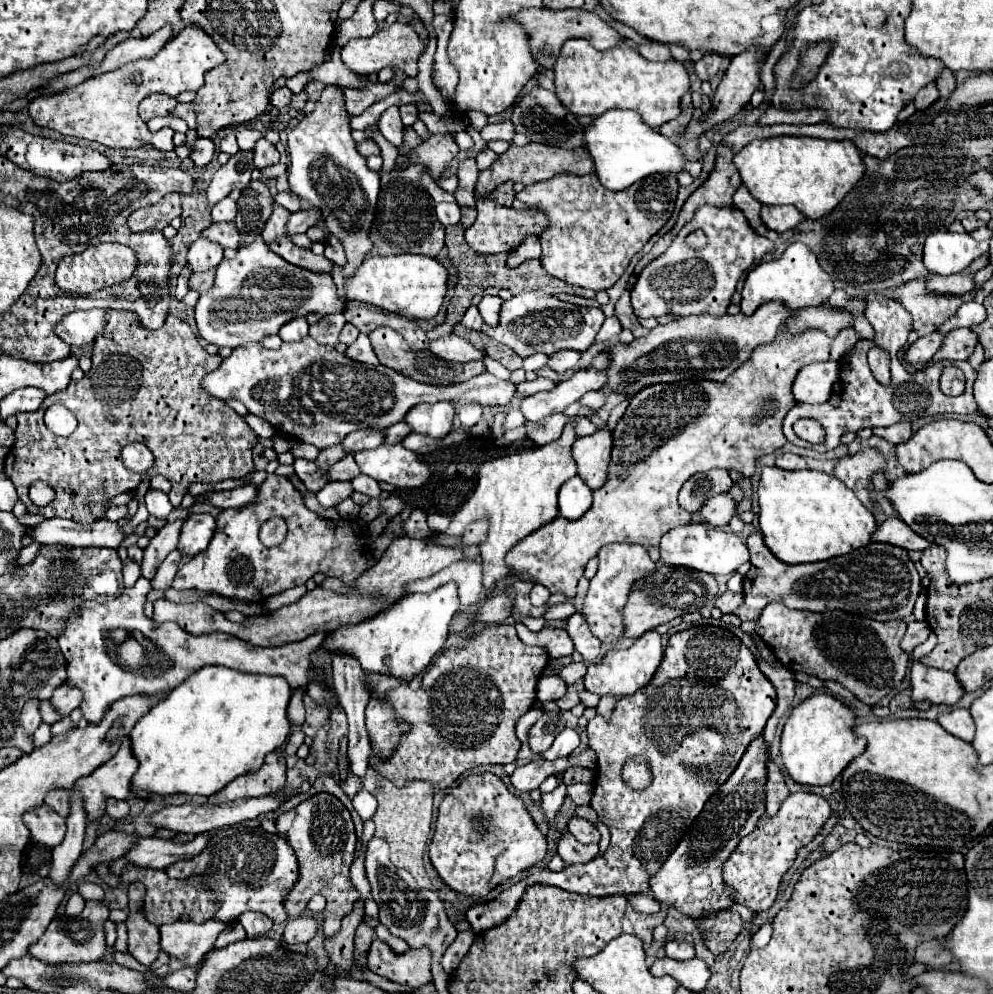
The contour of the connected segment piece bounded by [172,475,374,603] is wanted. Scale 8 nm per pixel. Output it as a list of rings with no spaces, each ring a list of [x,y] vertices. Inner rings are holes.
[[[268,475],[258,487],[258,503],[242,507],[238,511],[224,509],[216,519],[218,527],[210,545],[186,561],[172,587],[176,591],[198,589],[204,593],[218,593],[228,599],[264,603],[268,597],[304,585],[318,571],[328,577],[338,577],[346,585],[354,583],[364,569],[374,565],[368,545],[358,545],[358,535],[346,521],[322,519],[310,509],[306,509],[300,491],[290,483],[288,477]],[[270,517],[284,517],[288,523],[288,535],[282,545],[264,547],[258,539],[260,525]]]

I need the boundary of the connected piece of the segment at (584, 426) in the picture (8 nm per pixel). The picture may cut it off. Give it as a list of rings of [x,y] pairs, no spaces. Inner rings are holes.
[[[579,418],[575,428],[577,437],[591,435],[597,431],[597,427],[586,418]]]

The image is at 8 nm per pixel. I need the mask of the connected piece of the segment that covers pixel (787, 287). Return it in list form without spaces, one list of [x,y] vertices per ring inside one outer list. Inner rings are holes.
[[[792,243],[778,259],[760,263],[748,273],[742,289],[740,309],[744,315],[752,315],[766,301],[782,301],[786,307],[796,307],[796,309],[814,307],[822,305],[832,293],[834,293],[834,283],[830,275],[820,267],[812,249],[804,243]]]

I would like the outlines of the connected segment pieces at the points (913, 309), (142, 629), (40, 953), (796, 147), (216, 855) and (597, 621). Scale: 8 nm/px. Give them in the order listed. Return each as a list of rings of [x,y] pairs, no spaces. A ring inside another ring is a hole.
[[[928,277],[886,289],[886,297],[900,303],[912,315],[912,327],[918,337],[936,331],[946,319],[956,315],[960,303],[972,301],[974,295],[976,291],[968,291],[966,295],[934,295],[928,291]]]
[[[140,577],[134,587],[124,589],[122,595],[106,603],[84,601],[70,611],[64,631],[58,635],[60,651],[66,659],[68,685],[82,691],[80,711],[88,723],[100,723],[110,705],[134,693],[170,693],[182,683],[190,671],[206,663],[224,665],[244,673],[282,675],[290,681],[292,689],[306,687],[306,667],[312,667],[310,653],[324,641],[326,633],[310,635],[298,643],[284,643],[278,647],[256,647],[244,639],[228,633],[190,635],[176,623],[156,623],[144,615],[146,595],[152,585]]]
[[[88,901],[84,911],[76,917],[58,915],[50,921],[44,935],[30,945],[28,953],[44,963],[82,963],[82,961],[100,961],[106,951],[102,923],[108,919],[110,909],[102,901]]]
[[[788,135],[750,141],[734,155],[734,165],[740,171],[744,187],[762,205],[794,205],[810,219],[820,219],[830,209],[834,209],[844,199],[844,195],[854,187],[854,183],[860,179],[864,171],[860,151],[850,141],[826,141],[816,137],[788,137]]]
[[[238,823],[214,831],[208,845],[196,857],[170,865],[170,877],[188,879],[192,875],[200,877],[206,883],[206,891],[218,899],[212,921],[232,923],[242,913],[256,911],[268,915],[274,923],[282,923],[286,921],[284,897],[298,877],[298,863],[292,847],[280,835]]]
[[[614,543],[606,545],[598,553],[600,567],[596,575],[590,579],[590,589],[584,601],[584,617],[590,625],[590,631],[602,641],[614,641],[622,637],[622,607],[628,599],[630,587],[636,579],[646,577],[650,571],[656,569],[656,563],[651,560],[646,549],[641,545],[626,545],[626,543]]]

